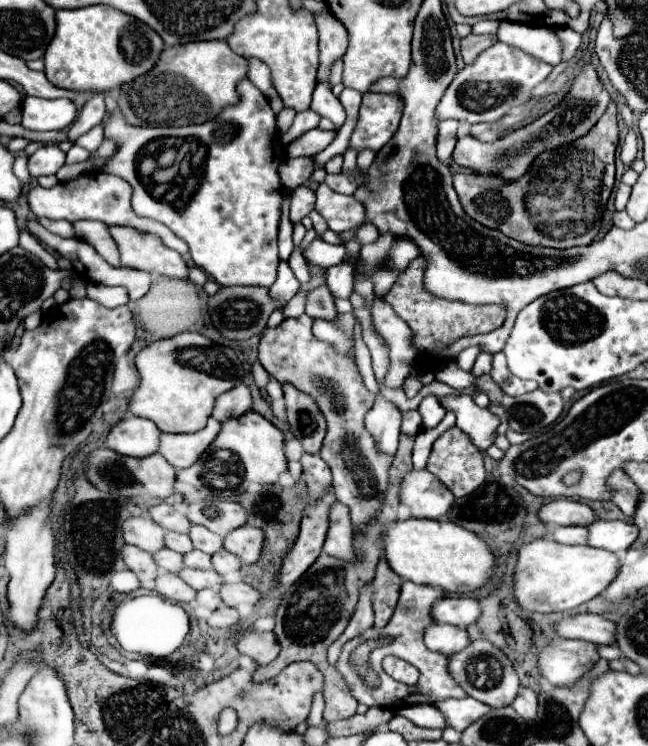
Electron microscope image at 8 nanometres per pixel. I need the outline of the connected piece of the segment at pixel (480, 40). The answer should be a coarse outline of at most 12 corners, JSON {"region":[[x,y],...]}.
{"region":[[496,35],[462,39],[462,59],[472,63],[480,51],[496,43]]}

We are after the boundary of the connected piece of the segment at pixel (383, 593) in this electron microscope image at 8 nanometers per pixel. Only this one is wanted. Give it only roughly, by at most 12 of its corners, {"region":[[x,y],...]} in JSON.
{"region":[[384,555],[374,577],[374,627],[384,627],[398,603],[402,579]]}

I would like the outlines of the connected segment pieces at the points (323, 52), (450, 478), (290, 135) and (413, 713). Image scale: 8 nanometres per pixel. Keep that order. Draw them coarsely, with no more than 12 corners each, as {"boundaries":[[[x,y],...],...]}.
{"boundaries":[[[330,13],[316,15],[320,33],[318,79],[344,55],[348,33]],[[452,427],[442,433],[428,471],[454,497],[484,479],[482,451]],[[306,109],[296,113],[290,131],[282,133],[288,145],[304,131],[318,127],[322,115]],[[410,705],[396,713],[414,725],[444,729],[432,705]]]}

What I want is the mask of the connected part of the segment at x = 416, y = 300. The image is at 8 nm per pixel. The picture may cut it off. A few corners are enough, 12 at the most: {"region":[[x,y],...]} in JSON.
{"region":[[412,261],[384,299],[414,331],[420,363],[434,347],[504,323],[496,305],[434,297]]}

